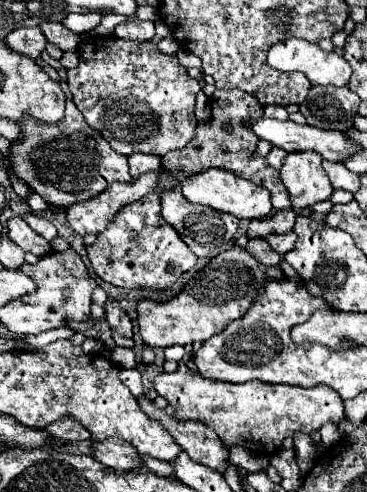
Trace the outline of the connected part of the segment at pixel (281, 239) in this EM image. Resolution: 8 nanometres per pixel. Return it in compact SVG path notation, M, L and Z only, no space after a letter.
M288 232L288 234L282 234L282 236L268 236L266 240L268 240L268 244L280 254L280 256L284 256L286 252L290 252L292 248L294 248L294 244L296 244L296 232Z

